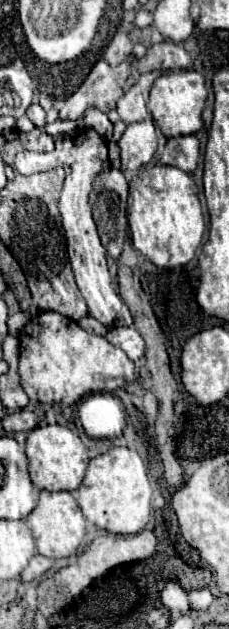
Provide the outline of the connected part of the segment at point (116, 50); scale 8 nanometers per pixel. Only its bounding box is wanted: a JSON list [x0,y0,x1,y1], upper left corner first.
[105,31,131,67]

